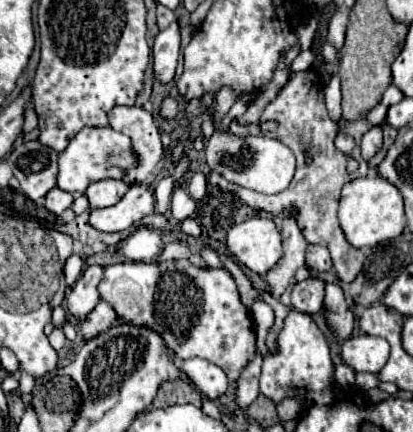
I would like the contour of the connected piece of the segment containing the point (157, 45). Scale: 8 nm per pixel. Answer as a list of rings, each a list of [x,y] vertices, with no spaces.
[[[172,22],[166,30],[162,30],[152,46],[154,56],[154,74],[160,82],[170,82],[174,78],[176,62],[180,52],[180,30],[178,22]]]

